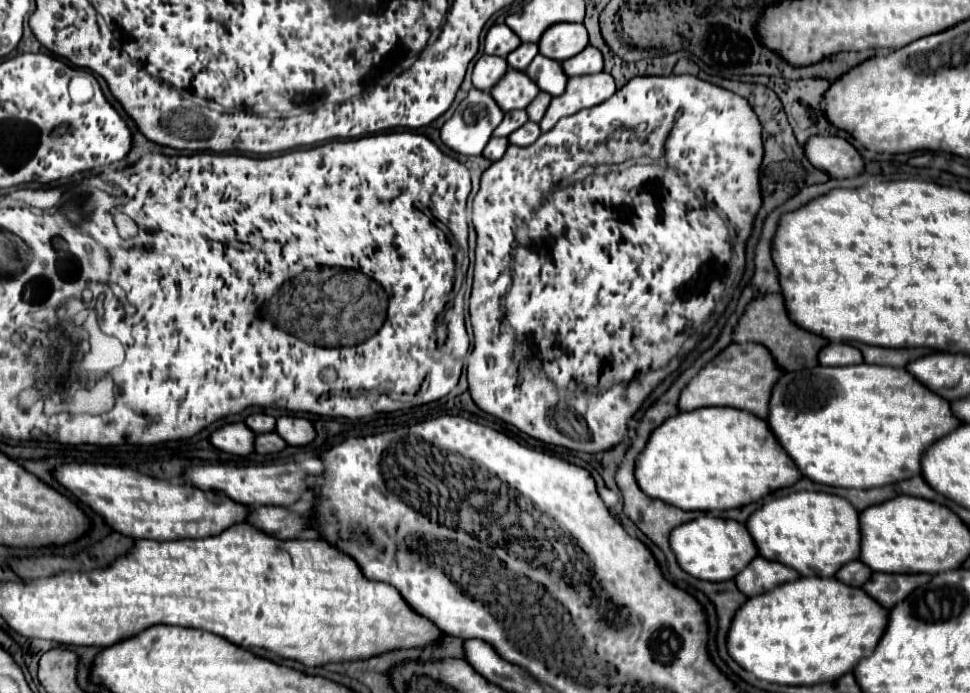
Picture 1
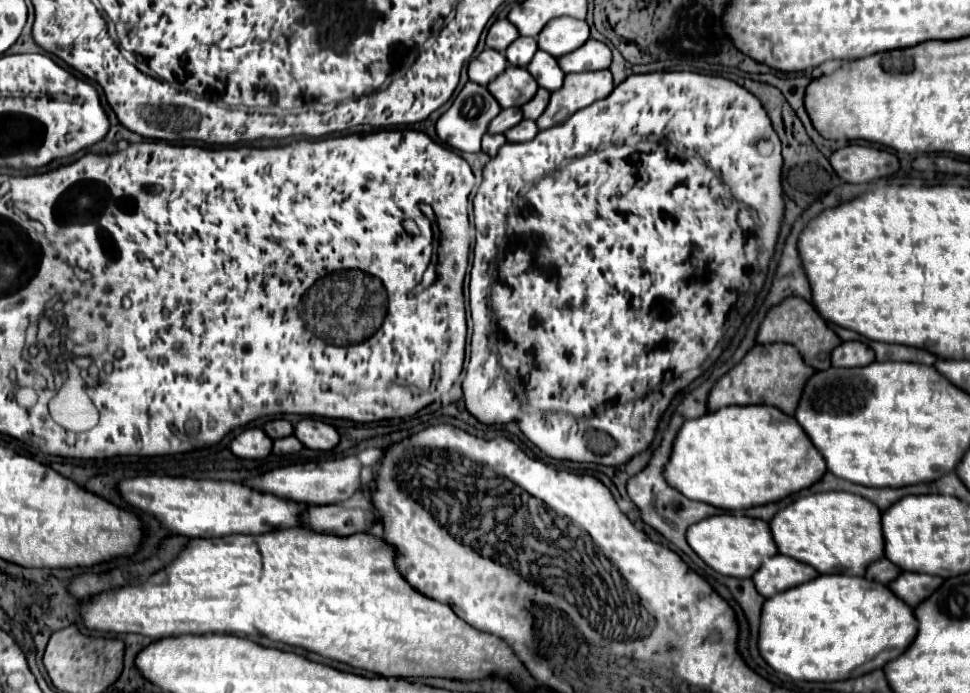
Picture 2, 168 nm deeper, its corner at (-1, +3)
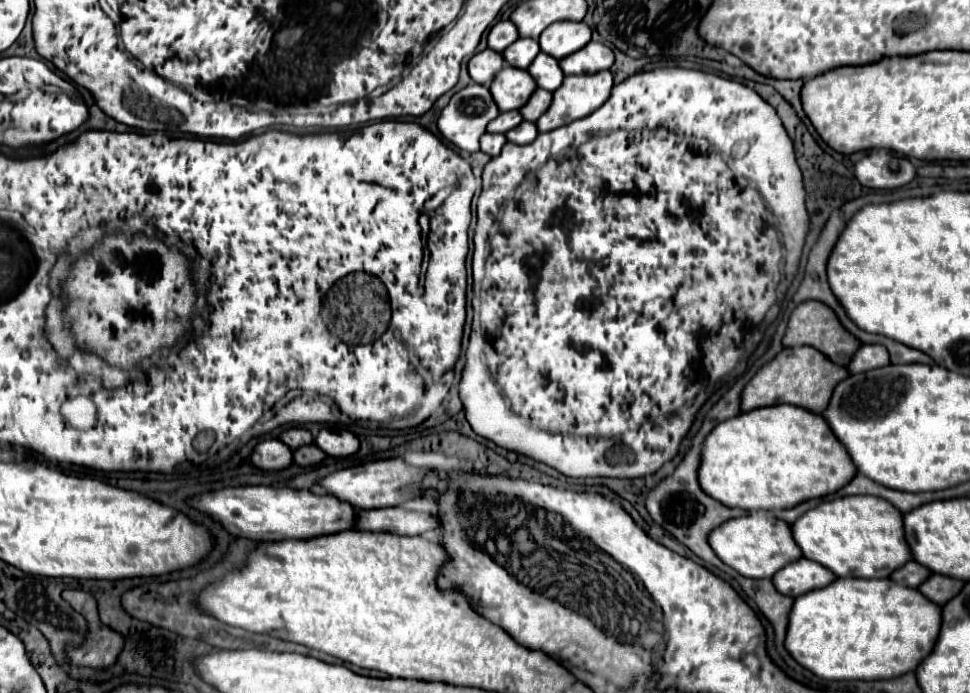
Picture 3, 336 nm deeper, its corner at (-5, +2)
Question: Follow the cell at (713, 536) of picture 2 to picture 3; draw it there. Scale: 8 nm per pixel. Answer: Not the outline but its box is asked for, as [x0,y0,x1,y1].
[708,512,802,578]

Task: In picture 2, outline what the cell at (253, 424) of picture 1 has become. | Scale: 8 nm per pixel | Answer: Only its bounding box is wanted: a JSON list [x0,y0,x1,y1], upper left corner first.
[264,419,294,439]

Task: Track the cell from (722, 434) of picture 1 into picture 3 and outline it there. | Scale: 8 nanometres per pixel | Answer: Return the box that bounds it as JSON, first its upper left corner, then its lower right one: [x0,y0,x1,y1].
[698,404,854,510]

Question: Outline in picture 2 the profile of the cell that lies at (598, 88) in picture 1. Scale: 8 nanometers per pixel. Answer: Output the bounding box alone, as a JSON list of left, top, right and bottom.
[536,69,612,129]

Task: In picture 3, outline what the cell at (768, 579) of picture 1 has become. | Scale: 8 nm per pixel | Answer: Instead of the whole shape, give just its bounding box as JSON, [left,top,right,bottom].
[772,558,834,598]

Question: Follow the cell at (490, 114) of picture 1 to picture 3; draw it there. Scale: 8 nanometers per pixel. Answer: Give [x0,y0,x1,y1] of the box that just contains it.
[438,84,500,152]

